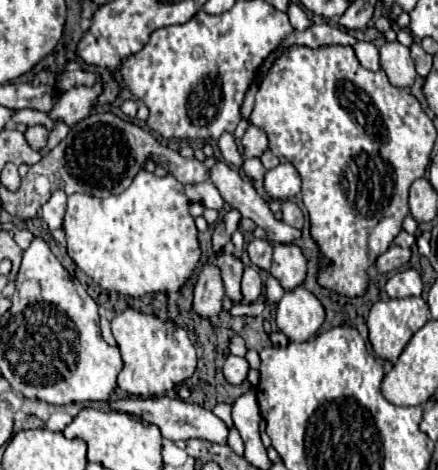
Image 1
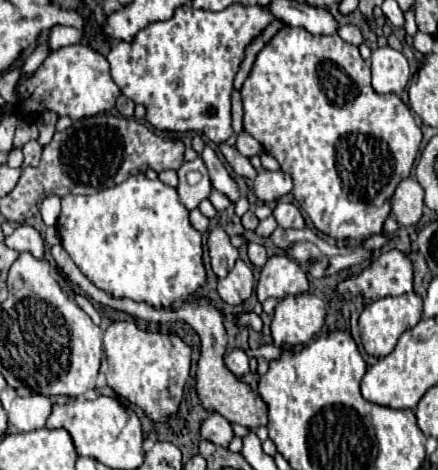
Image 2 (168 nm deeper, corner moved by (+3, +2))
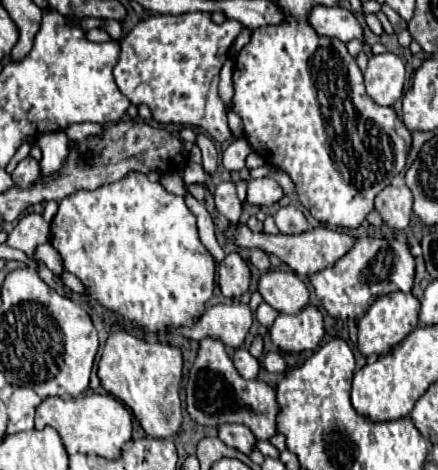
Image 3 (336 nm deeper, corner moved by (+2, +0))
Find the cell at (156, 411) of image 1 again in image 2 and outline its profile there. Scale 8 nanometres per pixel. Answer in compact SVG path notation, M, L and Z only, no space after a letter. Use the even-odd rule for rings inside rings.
M209 414L209 418L201 426L201 436L217 446L229 446L233 440L233 428L231 422L221 418L221 414Z

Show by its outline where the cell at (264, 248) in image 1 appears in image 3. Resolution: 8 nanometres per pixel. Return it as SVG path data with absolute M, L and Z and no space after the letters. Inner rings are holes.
M258 248L250 250L250 262L252 262L258 270L262 270L262 272L270 270L270 262L268 262L268 256L266 256L264 250L258 250Z

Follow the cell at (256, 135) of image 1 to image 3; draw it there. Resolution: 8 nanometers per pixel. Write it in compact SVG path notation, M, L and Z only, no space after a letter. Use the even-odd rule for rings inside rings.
M240 136L236 138L226 150L224 150L224 158L222 158L222 164L226 170L244 170L246 168L246 156L252 152L250 144Z

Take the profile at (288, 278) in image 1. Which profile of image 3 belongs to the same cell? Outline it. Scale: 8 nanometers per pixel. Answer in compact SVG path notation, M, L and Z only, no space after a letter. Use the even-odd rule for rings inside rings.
M282 268L268 270L260 282L258 292L262 294L264 302L284 314L296 314L308 304L308 286L292 272Z

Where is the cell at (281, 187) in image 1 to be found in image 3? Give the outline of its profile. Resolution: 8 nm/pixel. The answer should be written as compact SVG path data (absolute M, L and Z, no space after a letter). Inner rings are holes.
M270 176L248 182L246 202L252 204L252 206L272 206L272 204L276 204L282 196L284 196L284 190L282 190L280 184L278 184L274 178L270 178Z

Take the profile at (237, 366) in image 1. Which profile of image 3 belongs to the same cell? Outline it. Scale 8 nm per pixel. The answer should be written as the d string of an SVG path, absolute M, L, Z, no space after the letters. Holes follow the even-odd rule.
M238 348L238 350L234 352L234 356L232 356L232 362L234 362L234 366L236 366L236 370L240 372L242 378L246 378L246 380L254 380L254 378L256 378L260 364L258 364L256 358L250 356L248 350Z

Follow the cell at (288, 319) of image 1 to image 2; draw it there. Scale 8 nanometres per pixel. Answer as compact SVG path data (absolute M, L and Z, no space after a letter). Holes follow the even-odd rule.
M313 294L287 296L275 308L271 334L275 346L307 344L323 326L325 304Z

